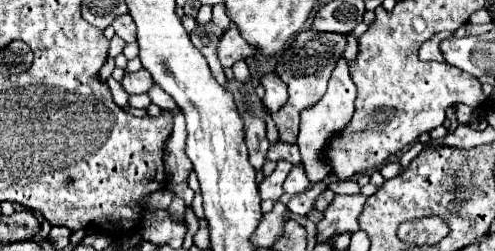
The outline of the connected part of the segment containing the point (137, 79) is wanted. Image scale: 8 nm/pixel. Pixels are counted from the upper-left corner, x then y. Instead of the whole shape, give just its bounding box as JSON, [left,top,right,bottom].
[120,69,152,93]

